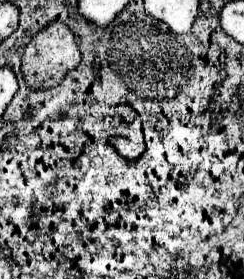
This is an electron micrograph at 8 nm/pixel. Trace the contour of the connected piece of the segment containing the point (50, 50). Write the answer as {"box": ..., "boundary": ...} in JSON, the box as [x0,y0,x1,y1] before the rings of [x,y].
{"box":[20,22,80,90],"boundary":[[[52,22],[50,26],[42,28],[32,38],[32,44],[28,44],[28,48],[22,56],[20,70],[24,74],[28,88],[42,90],[42,88],[52,88],[52,86],[60,84],[60,80],[66,76],[66,72],[76,68],[78,62],[80,62],[80,50],[78,50],[78,44],[76,44],[76,36],[70,32],[70,28],[66,24]]]}

